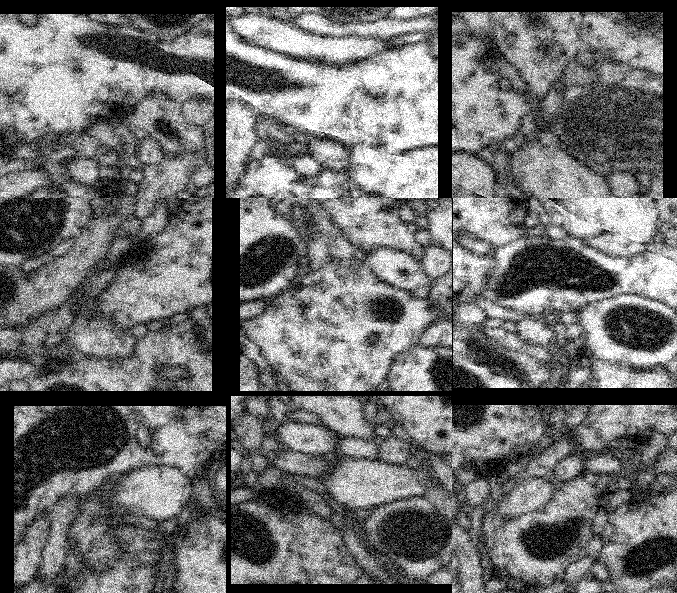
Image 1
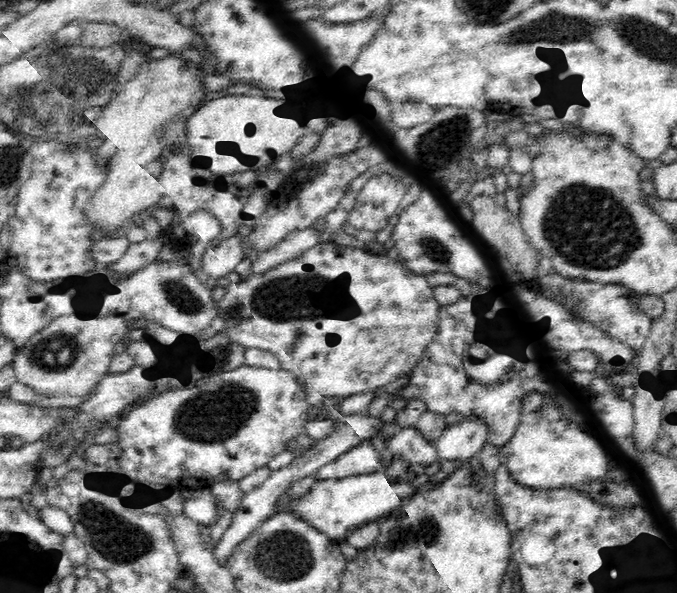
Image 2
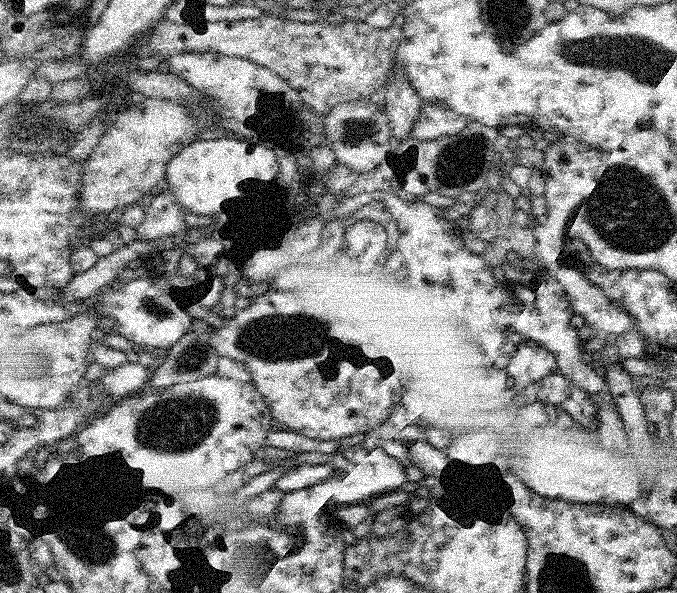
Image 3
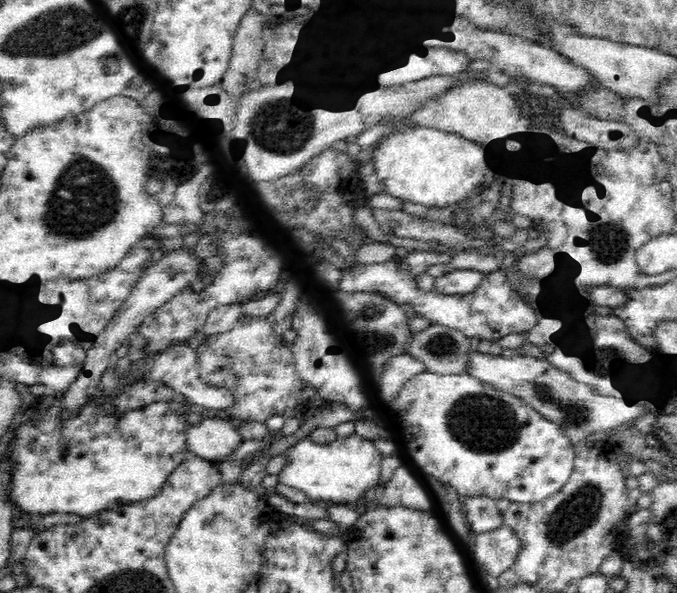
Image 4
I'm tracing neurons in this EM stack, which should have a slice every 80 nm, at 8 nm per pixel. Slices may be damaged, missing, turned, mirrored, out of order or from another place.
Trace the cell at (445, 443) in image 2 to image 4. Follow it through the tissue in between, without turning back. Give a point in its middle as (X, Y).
(108, 570)

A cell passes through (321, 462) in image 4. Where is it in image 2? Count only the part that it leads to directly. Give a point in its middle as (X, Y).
(336, 507)

